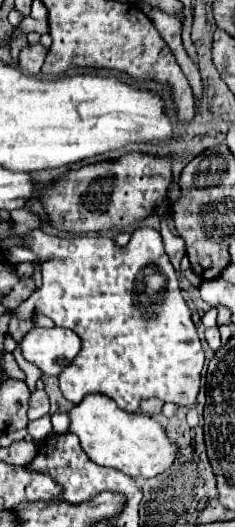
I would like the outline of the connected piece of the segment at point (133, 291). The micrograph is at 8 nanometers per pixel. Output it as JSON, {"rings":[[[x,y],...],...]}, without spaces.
{"rings":[[[138,227],[130,243],[122,249],[108,237],[54,237],[44,231],[34,231],[30,237],[22,239],[22,247],[32,249],[42,259],[42,287],[16,309],[16,315],[22,319],[24,315],[42,313],[50,317],[56,327],[72,329],[82,341],[80,353],[60,375],[60,391],[68,401],[80,403],[86,395],[100,393],[114,399],[120,409],[130,413],[136,413],[140,401],[150,397],[180,407],[196,403],[204,351],[190,309],[182,299],[178,273],[174,273],[162,237],[154,227]]]}

